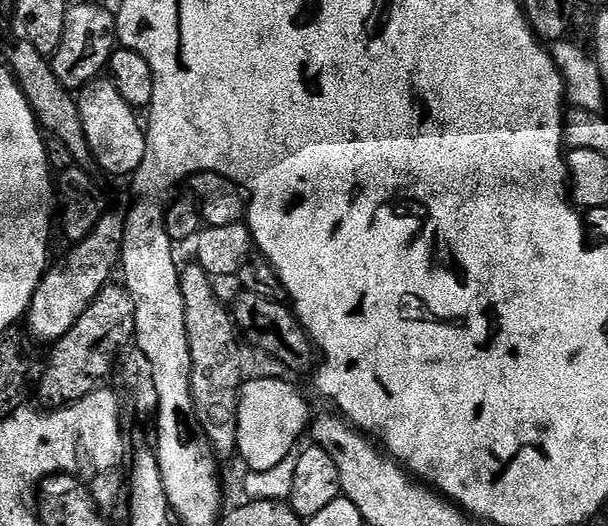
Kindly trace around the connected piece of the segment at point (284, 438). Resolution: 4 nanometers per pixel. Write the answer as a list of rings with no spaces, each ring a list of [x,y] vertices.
[[[250,379],[240,389],[236,449],[249,472],[269,471],[297,450],[300,434],[309,430],[308,403],[303,393],[284,379]]]

